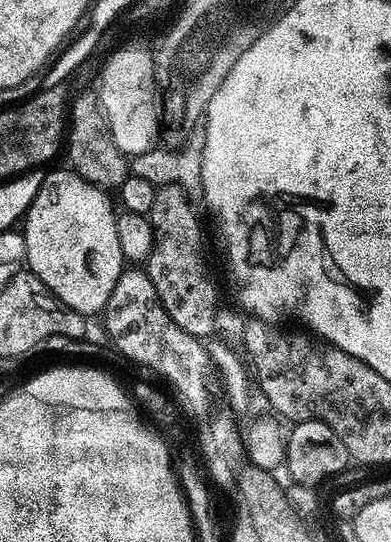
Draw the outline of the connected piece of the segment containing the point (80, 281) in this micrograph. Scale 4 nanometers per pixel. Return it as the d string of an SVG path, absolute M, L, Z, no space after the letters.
M50 168L45 174L38 194L23 216L25 234L24 264L28 272L34 273L61 304L82 315L100 314L111 295L111 287L119 279L123 258L119 251L119 234L115 232L117 213L109 202L110 195L104 188L92 185L72 168Z

